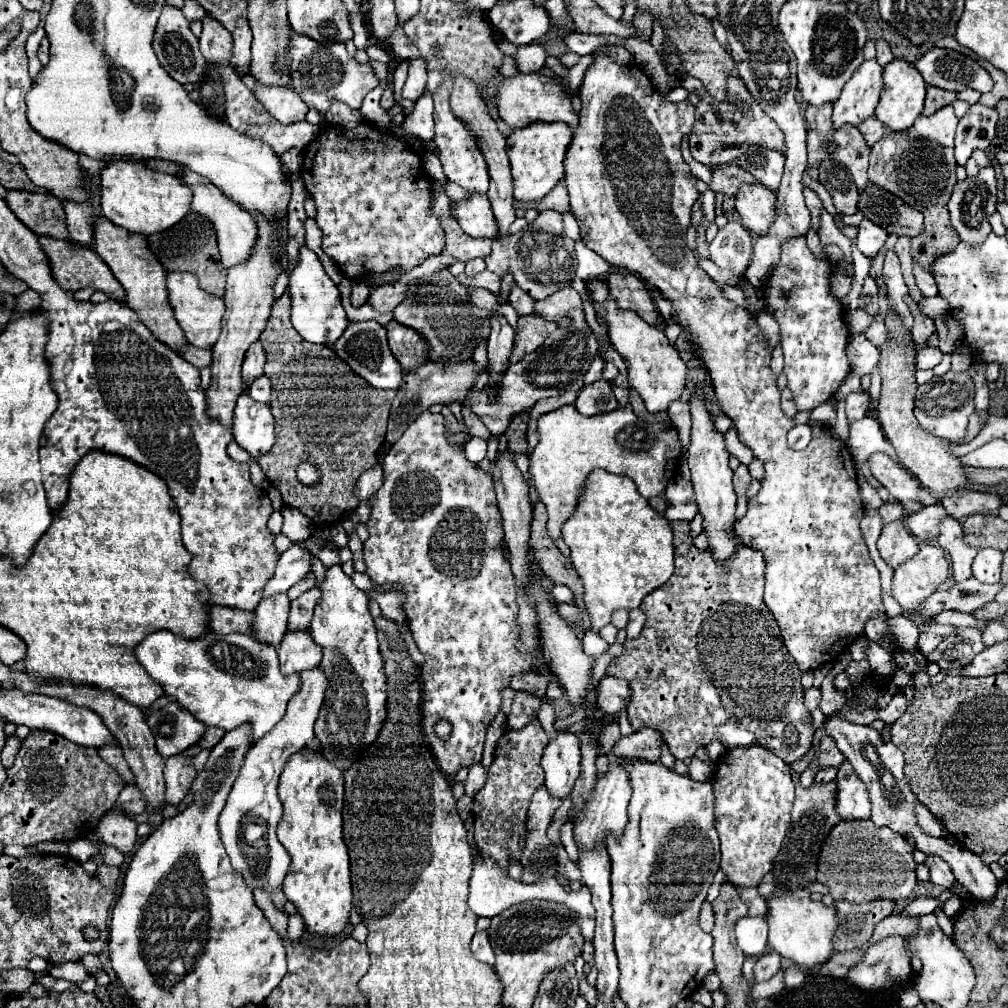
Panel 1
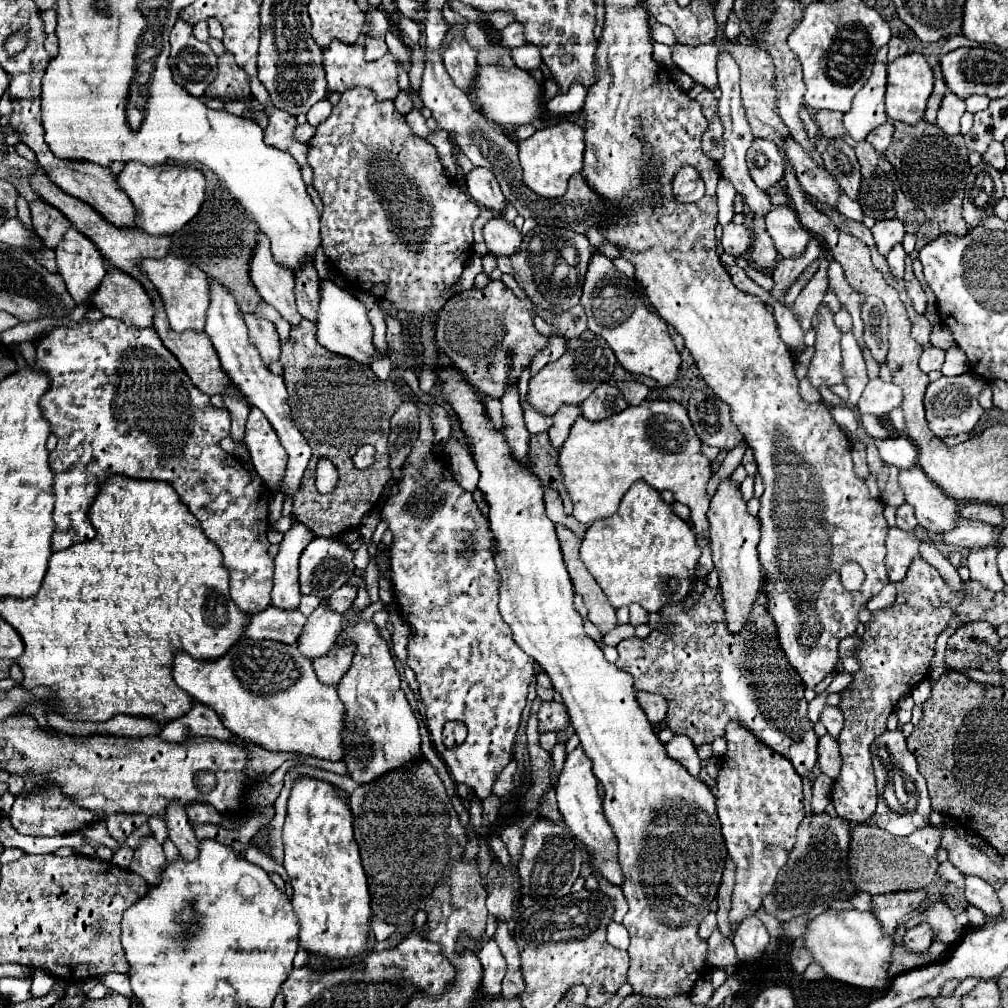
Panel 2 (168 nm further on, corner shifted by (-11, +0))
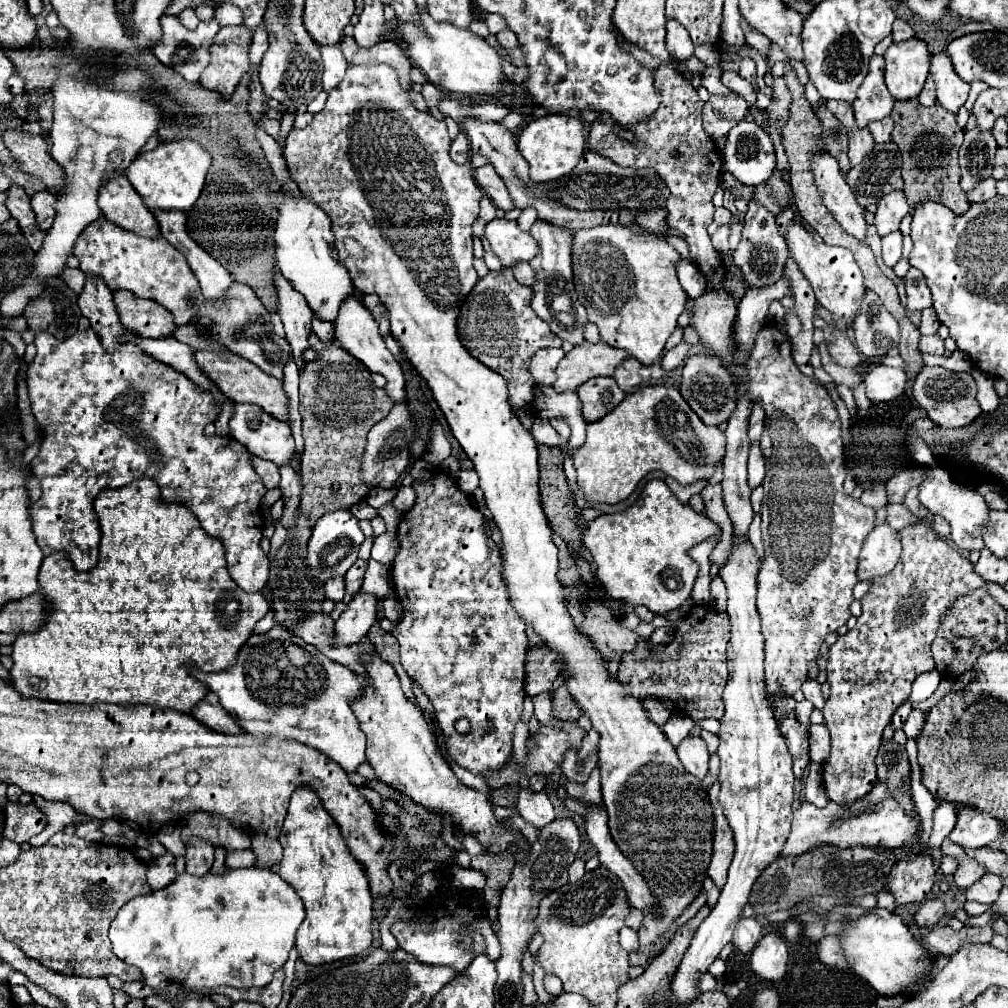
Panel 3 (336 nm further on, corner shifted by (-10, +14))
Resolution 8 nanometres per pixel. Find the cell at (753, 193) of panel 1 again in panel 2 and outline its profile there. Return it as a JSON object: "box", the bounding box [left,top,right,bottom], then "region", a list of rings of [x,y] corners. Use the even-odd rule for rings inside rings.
{"box":[765,204,809,256],"region":[[[787,204],[773,206],[765,216],[765,226],[781,256],[799,256],[809,242],[809,232],[797,222],[795,210]]]}

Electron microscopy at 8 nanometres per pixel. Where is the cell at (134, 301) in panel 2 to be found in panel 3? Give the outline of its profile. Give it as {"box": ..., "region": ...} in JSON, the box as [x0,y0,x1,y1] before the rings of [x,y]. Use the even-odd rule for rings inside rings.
{"box":[114,290,176,338],"region":[[[126,290],[114,292],[122,324],[142,338],[168,338],[176,330],[172,314],[152,300],[142,300]]]}

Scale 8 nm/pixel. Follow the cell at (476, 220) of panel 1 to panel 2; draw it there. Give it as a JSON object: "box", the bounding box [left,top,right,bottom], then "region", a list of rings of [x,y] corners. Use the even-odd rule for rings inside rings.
{"box":[483,216,523,256],"region":[[[495,216],[483,226],[483,238],[485,238],[489,252],[497,256],[515,254],[523,240],[523,236],[517,232],[513,222],[507,222],[503,216]]]}

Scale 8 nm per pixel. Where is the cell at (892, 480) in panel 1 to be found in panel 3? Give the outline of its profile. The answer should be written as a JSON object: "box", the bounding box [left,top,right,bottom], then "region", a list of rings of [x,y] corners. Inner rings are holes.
{"box":[920,468,990,552],"region":[[[928,468],[926,480],[920,484],[920,502],[932,514],[940,514],[940,516],[944,516],[948,520],[948,524],[952,526],[950,540],[960,550],[972,552],[972,550],[982,550],[984,548],[982,526],[986,526],[986,518],[988,518],[990,508],[986,506],[986,502],[984,502],[980,492],[968,490],[968,488],[960,488],[958,484],[954,484],[952,476],[944,468]]]}

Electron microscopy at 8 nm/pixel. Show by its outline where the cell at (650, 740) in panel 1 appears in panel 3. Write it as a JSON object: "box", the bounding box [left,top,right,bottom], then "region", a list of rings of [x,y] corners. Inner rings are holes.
{"box":[678,736,710,780],"region":[[[700,736],[684,738],[682,744],[678,746],[678,756],[688,774],[696,776],[698,780],[704,780],[704,776],[708,772],[710,754],[706,750],[706,742]]]}

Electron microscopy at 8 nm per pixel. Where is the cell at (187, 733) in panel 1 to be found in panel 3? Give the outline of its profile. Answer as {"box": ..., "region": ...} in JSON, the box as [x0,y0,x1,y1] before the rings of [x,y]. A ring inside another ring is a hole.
{"box":[192,692,242,734],"region":[[[208,692],[204,696],[204,700],[192,710],[192,716],[200,720],[202,724],[210,726],[212,730],[218,730],[220,734],[240,734],[242,732],[238,722],[234,722],[234,716],[226,714],[226,710],[222,708],[214,692]]]}

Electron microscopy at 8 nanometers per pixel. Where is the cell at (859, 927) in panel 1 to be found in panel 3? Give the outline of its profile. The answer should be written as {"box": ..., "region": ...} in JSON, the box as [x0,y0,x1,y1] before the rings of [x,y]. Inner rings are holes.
{"box":[888,852,934,904],"region":[[[918,852],[902,858],[890,874],[888,886],[896,904],[910,904],[926,900],[934,884],[934,860],[930,854]]]}

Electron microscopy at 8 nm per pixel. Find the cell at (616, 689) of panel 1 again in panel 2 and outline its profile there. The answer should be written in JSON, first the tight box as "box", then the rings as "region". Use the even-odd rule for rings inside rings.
{"box":[637,692,667,724],"region":[[[637,692],[637,702],[643,708],[643,712],[647,714],[651,724],[659,724],[665,718],[667,712],[667,702],[663,700],[663,696],[659,694],[647,694],[647,692]]]}

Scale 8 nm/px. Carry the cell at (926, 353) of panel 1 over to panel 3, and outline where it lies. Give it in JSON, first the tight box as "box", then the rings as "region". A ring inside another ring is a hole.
{"box":[920,334,944,356],"region":[[[934,334],[934,336],[922,336],[920,338],[920,350],[926,352],[926,354],[938,354],[942,356],[944,354],[944,340]]]}

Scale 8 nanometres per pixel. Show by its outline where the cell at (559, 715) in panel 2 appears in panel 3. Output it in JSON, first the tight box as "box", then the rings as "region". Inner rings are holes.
{"box":[552,686,582,720],"region":[[[560,686],[554,692],[554,698],[552,698],[552,714],[556,718],[560,718],[560,720],[578,720],[582,716],[582,710],[578,708],[578,704],[570,696],[570,692],[566,692],[564,686]]]}

